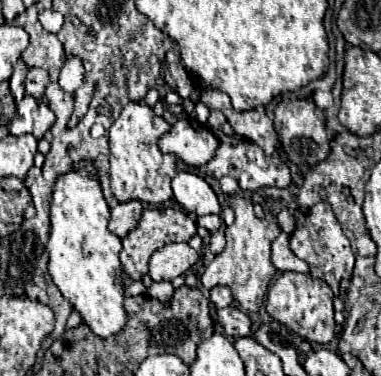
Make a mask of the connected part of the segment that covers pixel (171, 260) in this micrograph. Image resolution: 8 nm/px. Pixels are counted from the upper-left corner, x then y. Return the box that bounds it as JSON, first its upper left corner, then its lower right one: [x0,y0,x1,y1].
[149,244,199,282]

